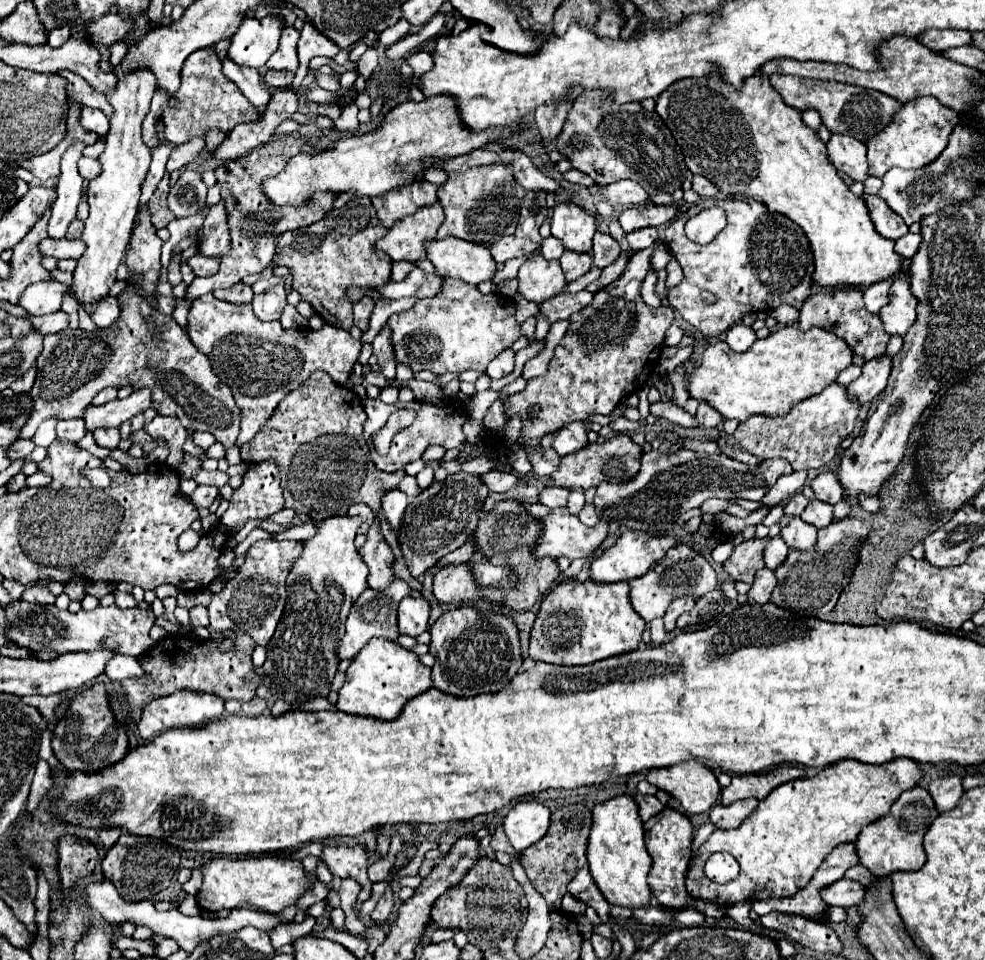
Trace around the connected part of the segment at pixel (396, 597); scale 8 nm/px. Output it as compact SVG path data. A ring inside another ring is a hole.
M394 580L390 584L390 588L386 588L384 592L378 592L378 590L364 590L358 600L352 604L350 608L350 614L348 614L348 620L346 620L346 634L344 638L340 640L340 646L338 646L338 658L340 660L346 660L346 658L354 658L354 654L358 654L362 650L362 646L370 640L370 638L386 638L386 640L396 640L398 638L398 626L396 626L396 608L398 608L398 602L408 596L410 592L410 586L404 582L404 580Z

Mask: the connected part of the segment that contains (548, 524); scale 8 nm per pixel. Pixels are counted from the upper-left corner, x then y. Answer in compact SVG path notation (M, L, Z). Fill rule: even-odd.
M554 508L552 514L542 520L542 524L544 532L536 542L536 556L540 558L586 558L608 536L606 522L598 522L596 526L584 526L578 516L568 512L568 508Z

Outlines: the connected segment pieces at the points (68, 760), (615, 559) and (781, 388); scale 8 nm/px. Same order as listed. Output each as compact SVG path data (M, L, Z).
M96 684L74 696L66 716L58 722L52 736L52 750L66 772L100 772L120 762L128 752L128 738L124 728L116 726L116 720L108 706L108 694L104 684Z
M624 530L622 536L618 538L618 542L608 548L598 560L594 560L592 564L592 580L596 582L622 582L622 580L632 580L632 578L640 578L644 576L658 560L664 558L664 554L682 544L682 540L672 538L672 536L650 536L644 532L632 532L632 530Z
M796 324L772 332L764 340L756 340L750 350L736 354L726 342L708 346L700 366L688 376L688 392L696 400L708 402L724 418L744 422L754 414L782 416L798 402L822 392L838 374L852 364L854 352L832 332L810 328L802 332Z

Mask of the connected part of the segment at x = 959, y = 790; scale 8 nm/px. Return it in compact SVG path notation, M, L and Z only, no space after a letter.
M948 776L948 778L938 778L934 780L930 786L928 786L936 806L938 806L938 812L948 812L952 810L960 796L964 794L964 788L962 788L962 778L960 776Z

